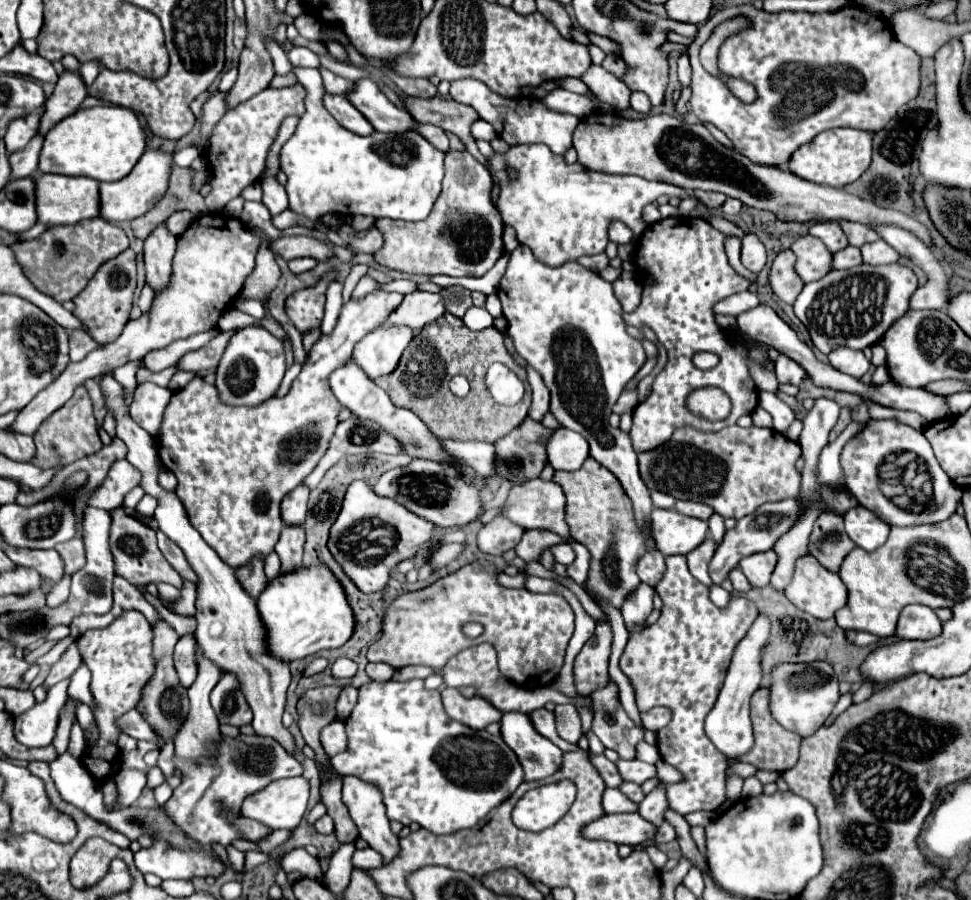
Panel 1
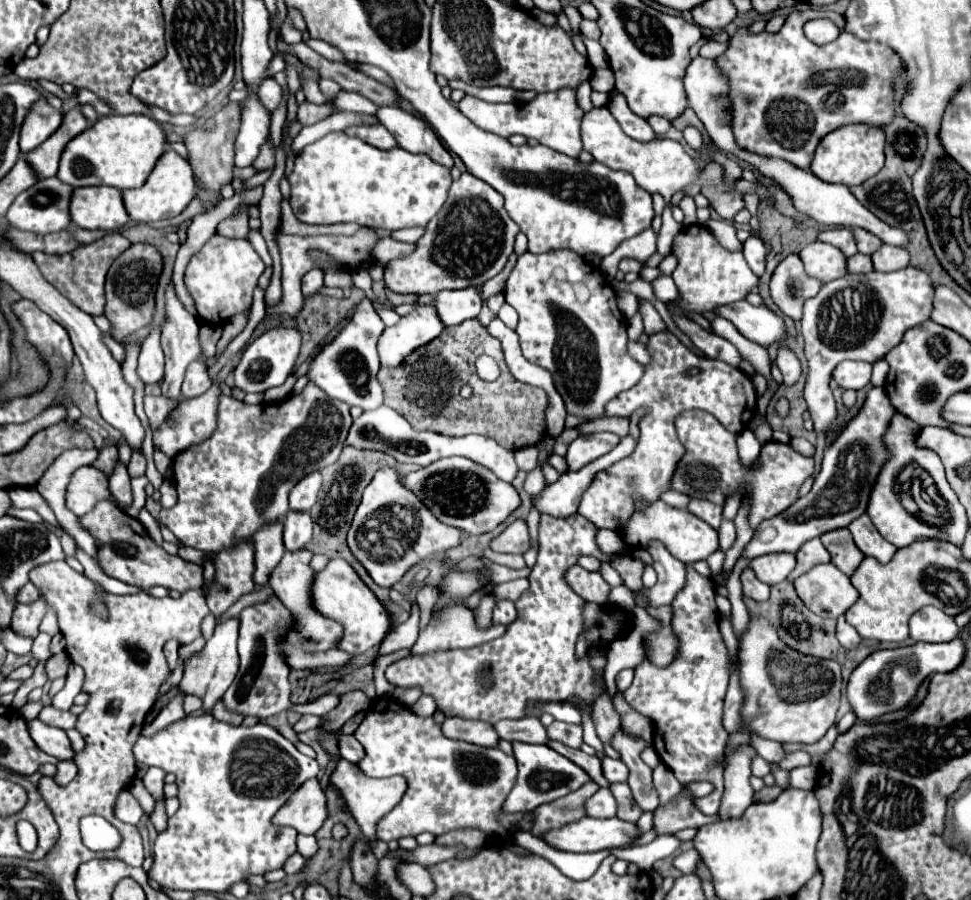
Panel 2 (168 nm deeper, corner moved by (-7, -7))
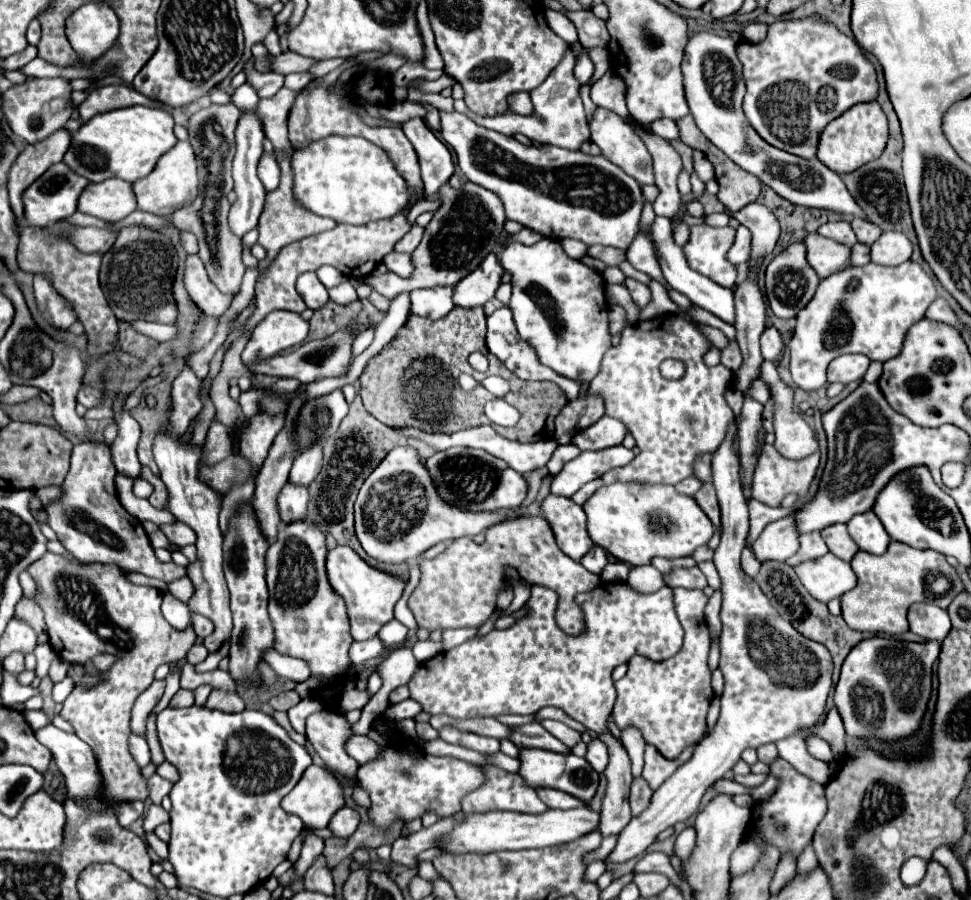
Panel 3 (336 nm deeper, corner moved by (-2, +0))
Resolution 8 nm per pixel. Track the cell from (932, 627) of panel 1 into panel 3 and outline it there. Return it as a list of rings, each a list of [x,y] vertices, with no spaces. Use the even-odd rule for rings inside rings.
[[[912,604],[908,610],[910,630],[924,640],[942,642],[950,632],[948,612],[934,604]]]

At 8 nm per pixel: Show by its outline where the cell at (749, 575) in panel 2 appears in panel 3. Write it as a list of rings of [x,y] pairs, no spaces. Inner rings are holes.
[[[744,548],[742,550],[742,556],[740,556],[740,562],[742,562],[742,570],[748,574],[748,576],[756,576],[758,570],[760,570],[760,562],[754,558],[752,550],[750,548]]]

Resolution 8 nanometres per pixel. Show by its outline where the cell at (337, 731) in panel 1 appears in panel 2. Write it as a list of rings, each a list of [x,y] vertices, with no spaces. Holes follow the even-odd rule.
[[[341,735],[339,737],[339,753],[349,763],[359,763],[359,759],[365,755],[361,743],[355,739],[355,735]]]

